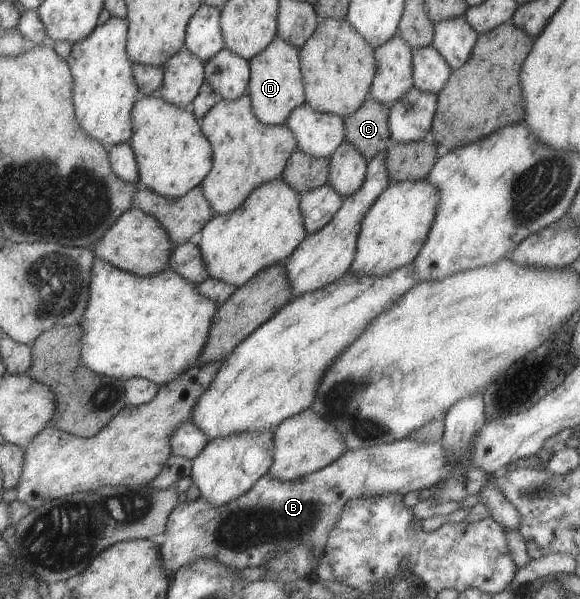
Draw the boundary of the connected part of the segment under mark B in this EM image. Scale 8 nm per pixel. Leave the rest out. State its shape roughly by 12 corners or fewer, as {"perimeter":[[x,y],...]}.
{"perimeter":[[441,442],[348,449],[296,480],[266,473],[220,506],[186,499],[159,545],[242,571],[309,545],[325,558],[350,499],[418,492]]}

